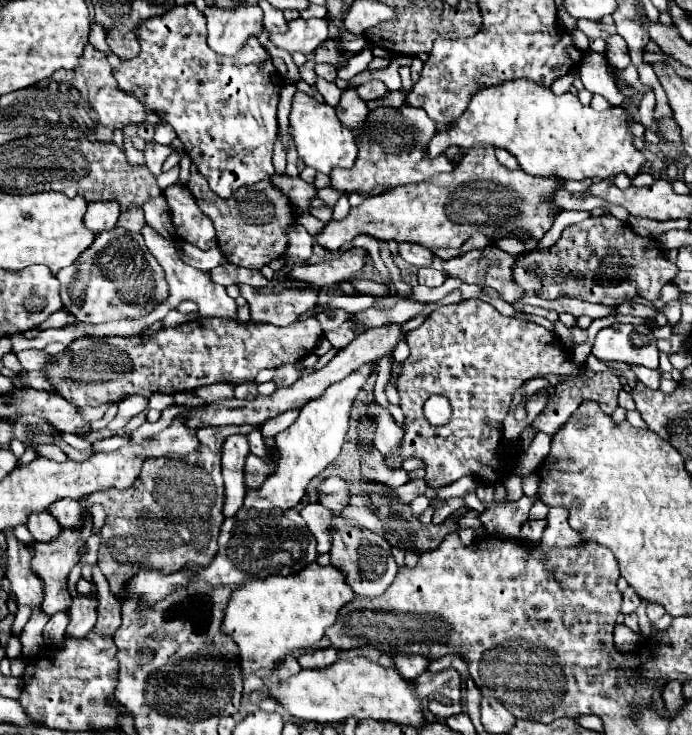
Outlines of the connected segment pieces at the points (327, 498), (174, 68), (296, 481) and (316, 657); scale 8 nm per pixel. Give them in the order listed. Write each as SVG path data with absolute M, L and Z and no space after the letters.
M331 476L331 478L327 478L327 480L317 488L317 492L319 492L319 498L317 498L317 500L319 500L323 506L327 506L333 514L341 514L343 508L349 506L349 498L351 498L347 486L349 486L349 482L347 482L345 478L341 478L341 476Z
M195 4L175 6L169 10L169 14L143 22L137 36L141 44L139 56L125 60L121 68L113 70L119 88L135 94L139 102L147 104L161 120L175 128L185 152L207 178L211 190L221 198L231 198L241 186L249 186L273 176L275 170L271 156L277 138L277 102L283 76L275 70L271 56L259 44L258 38L249 38L239 56L227 58L215 54L207 46L205 16L195 8Z
M365 364L345 380L329 386L321 398L315 398L301 408L299 416L287 430L275 436L275 444L273 444L275 470L265 478L265 482L259 488L245 490L245 502L243 502L245 508L263 508L267 512L275 508L289 510L301 502L309 480L321 474L325 466L339 456L345 432L349 428L349 408L359 388L365 384L369 372L371 372L371 364Z
M323 648L315 654L309 654L309 656L303 656L299 658L301 666L309 666L309 668L321 668L321 666L329 666L337 660L337 650L335 648Z

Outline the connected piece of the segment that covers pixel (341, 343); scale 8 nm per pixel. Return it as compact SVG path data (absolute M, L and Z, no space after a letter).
M345 322L345 324L341 324L337 330L327 332L327 334L325 334L325 338L333 344L333 348L335 348L335 350L339 350L339 348L345 348L345 346L355 338L355 332L353 332L353 330L351 330L351 326Z

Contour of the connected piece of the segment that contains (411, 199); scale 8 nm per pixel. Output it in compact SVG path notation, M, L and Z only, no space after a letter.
M473 146L453 172L369 196L363 204L351 208L345 220L327 222L313 240L327 252L343 250L343 244L353 242L361 234L379 242L411 242L429 250L461 248L473 232L483 232L491 238L495 232L505 234L515 228L531 230L531 236L539 240L553 224L549 212L557 206L545 200L555 192L555 184L557 180L553 178L529 176L523 170L509 172L497 162L493 146Z

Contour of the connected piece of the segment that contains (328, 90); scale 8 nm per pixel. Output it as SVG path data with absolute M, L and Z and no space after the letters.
M317 78L317 90L321 92L321 96L323 96L331 106L337 106L339 96L341 96L341 90L337 88L335 82L327 82L327 80L323 80L323 78Z

